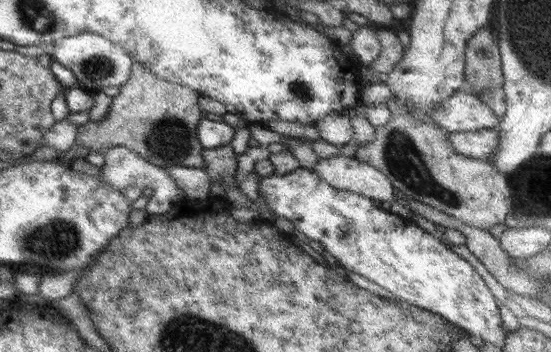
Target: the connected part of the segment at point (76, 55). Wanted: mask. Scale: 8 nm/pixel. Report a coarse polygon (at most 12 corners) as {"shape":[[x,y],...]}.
{"shape":[[91,32],[57,40],[51,59],[81,87],[129,81],[127,50]]}

